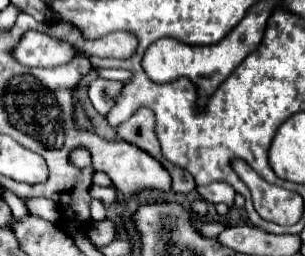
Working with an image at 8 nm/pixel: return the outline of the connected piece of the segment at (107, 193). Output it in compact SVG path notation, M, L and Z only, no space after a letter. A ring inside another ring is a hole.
M92 184L89 190L89 194L92 199L97 199L103 203L119 203L115 188L113 186L101 187Z

